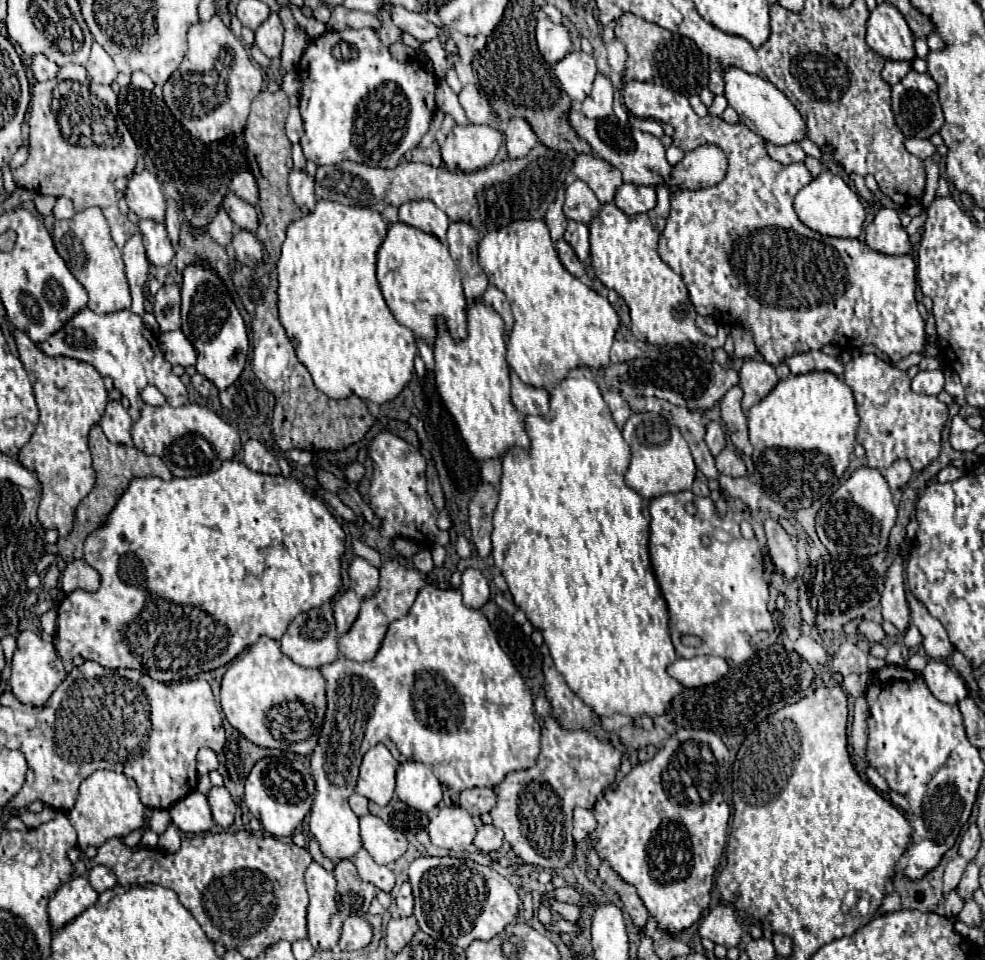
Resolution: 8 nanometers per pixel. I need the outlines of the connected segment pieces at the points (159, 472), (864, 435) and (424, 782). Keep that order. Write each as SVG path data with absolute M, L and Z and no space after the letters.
M95 426L89 434L89 448L91 448L91 454L93 454L93 466L95 466L95 472L97 472L97 482L95 482L95 488L91 490L91 494L79 504L79 510L77 510L77 516L75 516L75 526L73 526L71 534L67 538L61 538L59 544L57 544L65 562L71 562L71 560L83 556L85 538L91 532L95 532L107 520L107 516L115 508L119 496L127 490L127 486L133 478L148 476L159 477L163 480L173 478L173 474L171 474L165 462L158 456L139 452L133 444L132 437L131 444L115 444L115 442L107 440L101 426Z
M861 354L847 364L845 384L855 396L861 420L857 442L867 452L869 468L887 468L897 458L907 458L913 466L913 472L919 474L939 456L947 406L935 396L915 394L911 390L911 378L907 378L905 372L889 366L875 354Z
M403 762L397 768L397 796L407 806L429 812L441 802L443 790L441 782L427 766L421 762Z

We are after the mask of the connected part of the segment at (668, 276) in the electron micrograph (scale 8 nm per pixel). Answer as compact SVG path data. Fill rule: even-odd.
M657 184L657 206L645 214L637 214L637 216L627 216L625 212L621 212L615 204L603 204L599 210L599 216L591 222L589 226L589 240L591 240L591 262L593 262L593 270L595 276L609 288L615 290L629 306L631 310L631 332L637 340L649 342L649 344L681 344L681 342L693 342L693 344L707 344L711 348L719 348L725 342L725 336L729 334L725 328L719 330L719 334L715 338L705 336L697 326L695 326L695 308L689 300L687 288L683 284L683 280L659 258L657 254L657 240L659 234L665 228L667 216L669 216L669 188L665 184Z

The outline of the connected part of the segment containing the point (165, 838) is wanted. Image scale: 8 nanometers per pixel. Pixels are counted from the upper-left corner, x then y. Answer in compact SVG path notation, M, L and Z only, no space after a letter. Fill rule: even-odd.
M169 824L169 828L159 836L159 848L163 848L165 852L175 852L179 850L181 838L179 838L179 828L175 824Z

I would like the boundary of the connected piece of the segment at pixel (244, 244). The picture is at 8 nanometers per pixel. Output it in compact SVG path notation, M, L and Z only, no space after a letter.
M237 230L233 238L233 250L241 264L255 268L263 262L263 246L261 242L247 230Z

